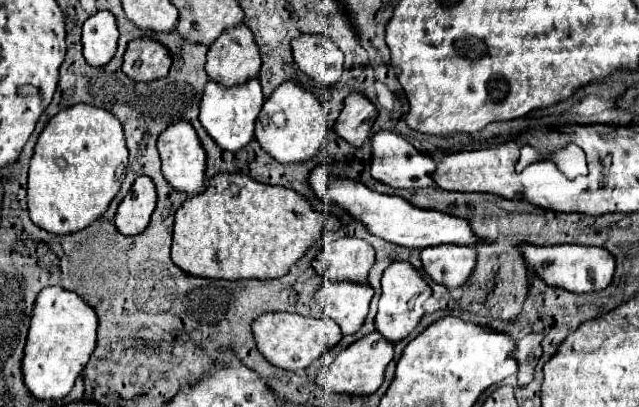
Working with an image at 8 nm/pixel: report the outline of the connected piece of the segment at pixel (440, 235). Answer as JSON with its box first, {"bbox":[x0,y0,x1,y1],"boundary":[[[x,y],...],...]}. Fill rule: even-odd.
{"bbox":[310,167,484,249],"boundary":[[[316,167],[310,173],[310,185],[314,187],[314,191],[318,193],[318,197],[328,203],[334,201],[340,207],[344,207],[352,217],[358,217],[366,229],[378,237],[382,237],[384,241],[408,247],[408,249],[426,249],[426,247],[434,247],[434,245],[444,245],[444,243],[452,243],[452,245],[466,245],[466,247],[476,247],[480,243],[484,243],[482,239],[478,239],[474,235],[474,231],[470,229],[470,223],[466,219],[448,215],[448,213],[440,213],[440,211],[428,211],[428,209],[420,209],[414,207],[412,203],[408,203],[402,197],[396,195],[382,195],[376,191],[370,191],[368,187],[364,187],[358,181],[352,179],[336,179],[328,173],[328,169]]]}

